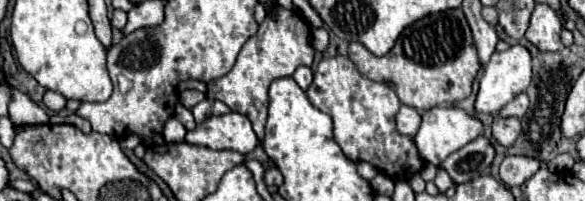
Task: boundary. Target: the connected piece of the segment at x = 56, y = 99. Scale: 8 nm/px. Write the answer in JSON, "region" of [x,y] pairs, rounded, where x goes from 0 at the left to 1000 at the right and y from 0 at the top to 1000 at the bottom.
{"region":[[[79,453],[79,473],[75,473],[75,522],[79,522],[82,542],[109,542],[109,532],[113,532],[113,493],[109,493],[103,463]]]}

